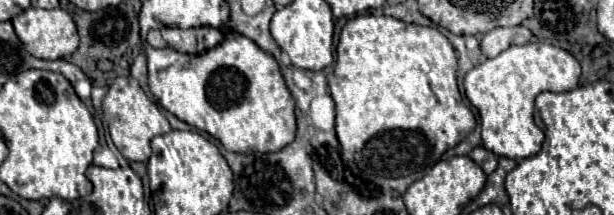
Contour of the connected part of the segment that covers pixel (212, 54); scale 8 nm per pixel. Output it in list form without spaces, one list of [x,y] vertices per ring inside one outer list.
[[[228,32],[224,40],[202,56],[184,56],[170,48],[152,48],[144,42],[148,56],[148,86],[158,104],[172,112],[178,120],[208,132],[212,138],[220,140],[228,152],[252,154],[252,152],[278,152],[288,146],[296,136],[296,116],[294,98],[282,78],[280,66],[272,54],[264,52],[254,40]]]

